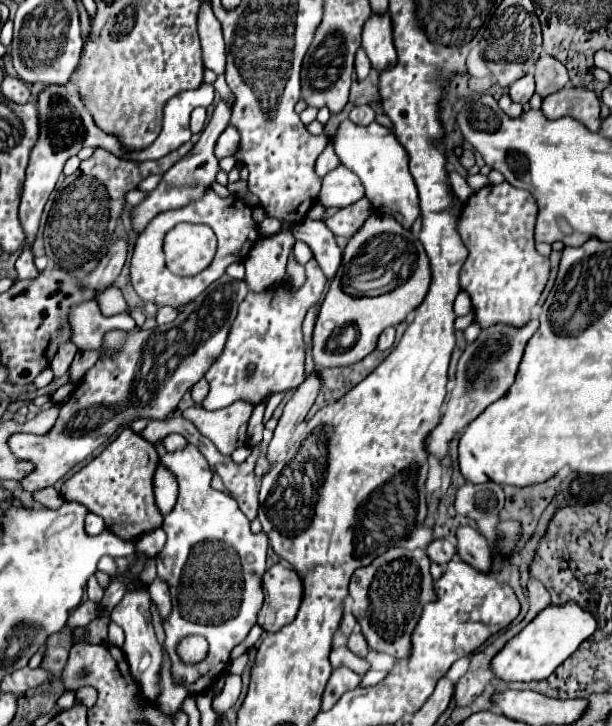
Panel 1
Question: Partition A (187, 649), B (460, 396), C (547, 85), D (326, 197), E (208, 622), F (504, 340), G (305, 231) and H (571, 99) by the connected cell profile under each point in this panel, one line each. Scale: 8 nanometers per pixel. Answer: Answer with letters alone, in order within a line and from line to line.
A
B F
C
D
E
G
H

